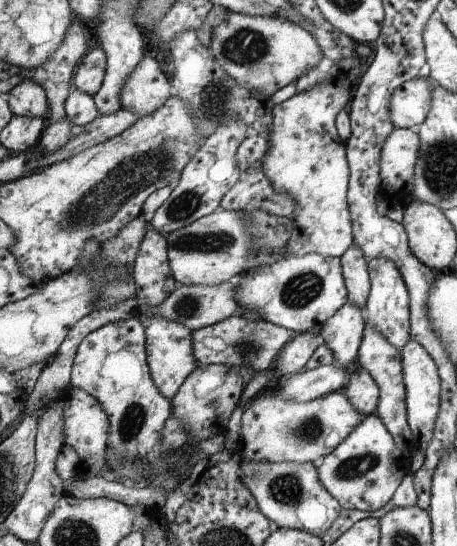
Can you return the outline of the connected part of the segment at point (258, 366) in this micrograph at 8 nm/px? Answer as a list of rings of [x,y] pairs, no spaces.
[[[239,313],[228,317],[217,325],[192,330],[192,333],[197,359],[201,365],[228,364],[236,368],[251,365],[258,373],[264,373],[273,363],[276,363],[280,351],[289,341],[295,339],[297,334],[271,322],[247,321],[247,318]]]

